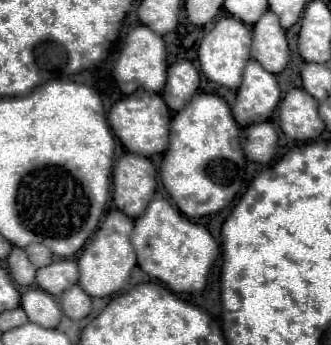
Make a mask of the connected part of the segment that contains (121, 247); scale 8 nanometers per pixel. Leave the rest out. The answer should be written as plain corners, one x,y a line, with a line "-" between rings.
111,210
107,212
103,224
99,226
99,230
95,232
93,240
85,246
85,250
81,252
77,264
79,264
79,286
89,294
89,296
112,296
122,291
125,282
129,280
129,274
135,266
135,252
131,248
131,228
133,228
133,220
129,216
125,216
119,210

